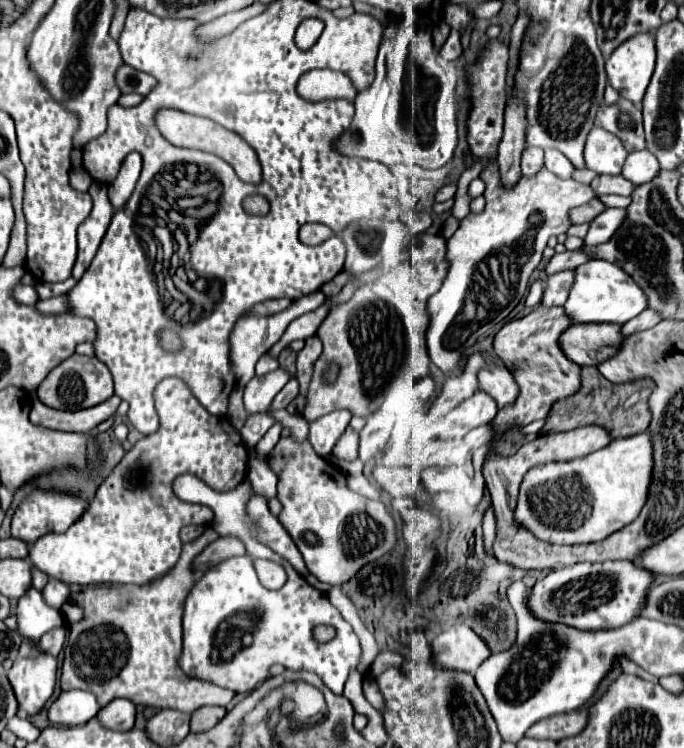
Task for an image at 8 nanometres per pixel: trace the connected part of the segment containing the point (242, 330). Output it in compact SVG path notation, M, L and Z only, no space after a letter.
M316 291L316 293L310 293L310 295L302 297L302 299L292 301L292 305L290 305L288 309L284 309L284 311L280 311L280 313L276 313L276 315L270 315L270 317L240 317L240 319L236 321L232 333L230 333L230 339L228 339L228 341L230 341L230 365L234 367L232 373L234 373L234 377L236 377L236 383L238 383L240 387L244 387L246 381L250 381L250 379L254 377L254 365L256 365L256 361L258 361L266 351L270 351L272 345L276 345L276 343L280 341L280 337L284 335L286 327L288 327L296 317L318 309L322 303L324 303L324 295L322 295L320 291Z

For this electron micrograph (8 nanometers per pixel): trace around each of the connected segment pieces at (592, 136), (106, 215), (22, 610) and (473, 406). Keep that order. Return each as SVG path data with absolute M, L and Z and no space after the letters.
M594 127L588 133L586 147L584 147L584 159L586 159L588 169L592 169L596 173L618 175L626 161L626 155L628 153L616 135L608 133L600 127Z
M92 183L88 193L94 201L94 207L92 207L90 215L78 227L78 259L76 259L76 265L72 269L74 279L80 279L84 275L84 271L88 269L88 265L94 259L94 255L100 247L100 241L110 225L110 219L114 215L114 207L108 199L106 185Z
M28 589L16 603L14 615L18 619L18 629L24 637L38 641L46 631L64 625L64 617L58 609L50 609L42 601L42 593Z
M478 389L470 399L460 403L454 411L438 421L436 437L462 437L470 429L488 425L498 413L496 401L482 389Z

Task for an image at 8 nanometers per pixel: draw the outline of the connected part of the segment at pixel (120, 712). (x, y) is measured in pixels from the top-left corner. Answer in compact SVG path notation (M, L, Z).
M114 699L96 715L100 725L116 731L130 731L134 727L134 717L136 717L136 707L126 699Z

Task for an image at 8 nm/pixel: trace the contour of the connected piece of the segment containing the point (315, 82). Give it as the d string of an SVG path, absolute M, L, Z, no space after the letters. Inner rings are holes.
M314 69L304 73L304 77L298 79L298 93L306 101L326 101L326 99L346 99L354 101L356 91L350 85L348 77L344 73L332 71L332 69Z

